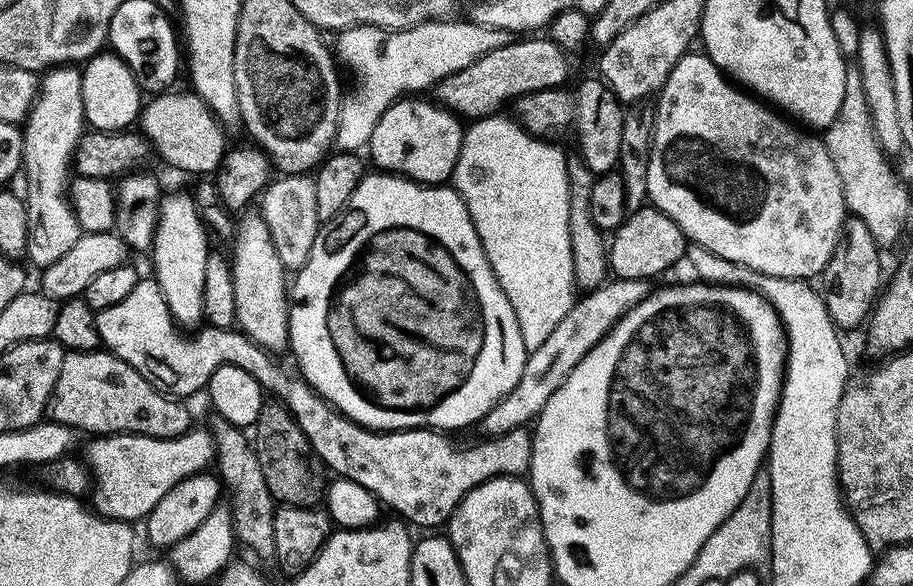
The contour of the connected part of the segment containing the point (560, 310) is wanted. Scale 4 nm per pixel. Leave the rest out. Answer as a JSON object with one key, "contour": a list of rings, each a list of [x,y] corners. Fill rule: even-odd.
{"contour":[[[511,115],[485,116],[465,127],[462,150],[452,171],[451,187],[464,199],[466,210],[474,222],[474,230],[482,242],[482,250],[503,284],[506,298],[511,302],[522,330],[522,342],[528,353],[538,350],[550,338],[558,322],[578,299],[578,285],[574,274],[574,258],[570,244],[570,194],[568,193],[567,162],[547,139],[532,136],[516,123]],[[532,296],[548,296],[532,301]]]}

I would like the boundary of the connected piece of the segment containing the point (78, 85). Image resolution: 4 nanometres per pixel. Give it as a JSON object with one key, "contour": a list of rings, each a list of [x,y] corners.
{"contour":[[[57,66],[49,68],[39,77],[38,95],[28,111],[27,120],[23,121],[24,134],[24,162],[22,176],[28,179],[28,192],[26,191],[26,203],[28,205],[28,251],[27,259],[32,259],[40,270],[49,268],[74,242],[78,242],[81,236],[80,223],[76,212],[72,209],[70,199],[70,175],[73,171],[73,156],[79,146],[81,137],[86,132],[84,119],[84,107],[82,106],[82,78],[81,69],[76,66]]]}

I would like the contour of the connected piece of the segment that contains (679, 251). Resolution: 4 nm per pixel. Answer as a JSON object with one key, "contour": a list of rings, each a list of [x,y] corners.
{"contour":[[[645,206],[635,213],[610,240],[608,267],[613,277],[621,280],[647,280],[668,272],[685,259],[689,241],[678,225],[655,206]]]}

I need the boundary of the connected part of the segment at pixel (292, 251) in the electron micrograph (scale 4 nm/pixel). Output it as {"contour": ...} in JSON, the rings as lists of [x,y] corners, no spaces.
{"contour":[[[284,174],[279,177],[259,197],[258,214],[266,222],[270,230],[270,238],[274,242],[274,250],[278,250],[278,258],[286,269],[299,270],[306,266],[312,253],[312,247],[322,222],[318,218],[317,195],[315,179],[308,174]]]}

